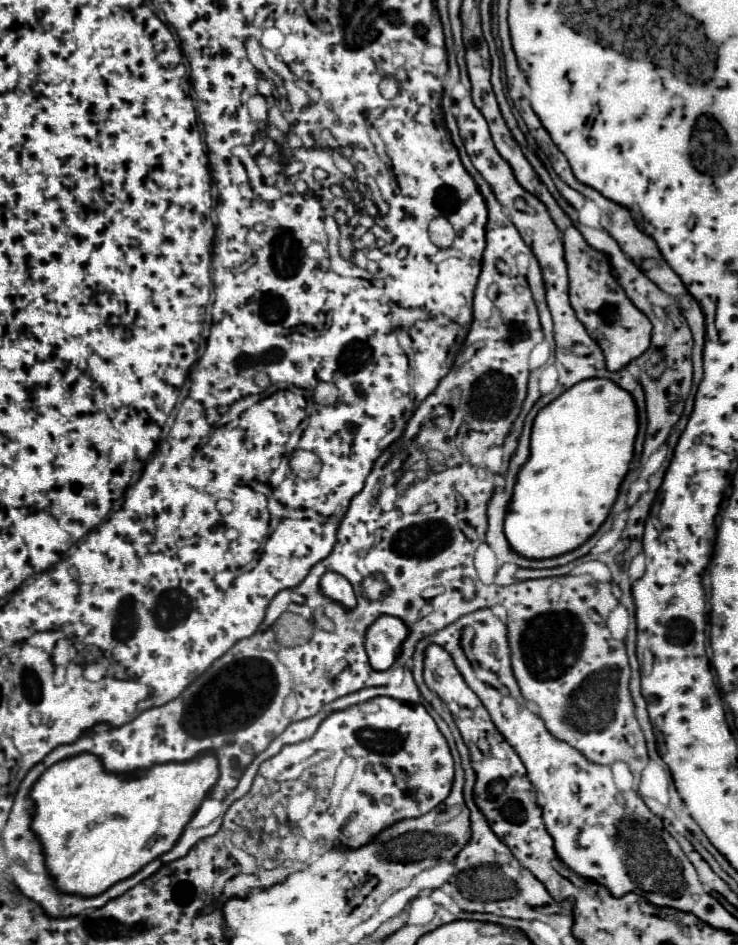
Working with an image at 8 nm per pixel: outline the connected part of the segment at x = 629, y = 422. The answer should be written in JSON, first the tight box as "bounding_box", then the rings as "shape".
{"bounding_box":[505,379,637,559],"shape":[[[585,379],[559,395],[549,407],[541,409],[533,423],[531,457],[521,467],[513,503],[505,517],[505,537],[509,545],[529,559],[557,557],[583,545],[607,519],[619,487],[633,459],[633,443],[637,437],[637,405],[629,391],[609,379]]]}

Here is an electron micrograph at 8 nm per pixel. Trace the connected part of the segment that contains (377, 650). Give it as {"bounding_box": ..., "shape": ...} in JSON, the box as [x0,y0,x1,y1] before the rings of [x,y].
{"bounding_box":[365,615,409,670],"shape":[[[381,615],[365,635],[365,651],[374,670],[389,669],[401,651],[403,641],[409,637],[409,627],[399,617]]]}

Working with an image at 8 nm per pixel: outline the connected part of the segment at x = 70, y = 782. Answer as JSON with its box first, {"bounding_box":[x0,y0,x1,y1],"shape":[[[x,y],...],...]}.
{"bounding_box":[31,751,219,897],"shape":[[[207,751],[185,763],[159,763],[135,773],[111,773],[93,753],[79,753],[51,765],[31,789],[35,817],[31,829],[43,843],[45,865],[63,893],[93,897],[113,883],[131,877],[141,867],[173,849],[185,825],[193,819],[209,791],[219,779],[217,757]]]}

